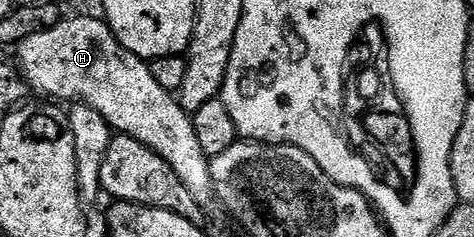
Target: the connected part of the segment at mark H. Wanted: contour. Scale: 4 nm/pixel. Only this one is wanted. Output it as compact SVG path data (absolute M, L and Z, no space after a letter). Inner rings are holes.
M90 17L61 19L58 26L47 28L23 40L18 46L18 52L20 74L28 81L33 93L41 92L44 96L53 96L56 99L53 101L56 102L68 100L67 102L89 104L94 110L98 110L98 114L102 114L102 118L106 118L106 122L117 133L150 146L150 150L166 158L174 174L182 178L186 190L194 194L194 202L198 202L201 208L208 210L211 209L211 204L217 203L216 191L212 185L212 161L202 150L198 134L194 134L191 115L173 93L158 86L151 67L140 56L135 56L120 45L108 23Z

